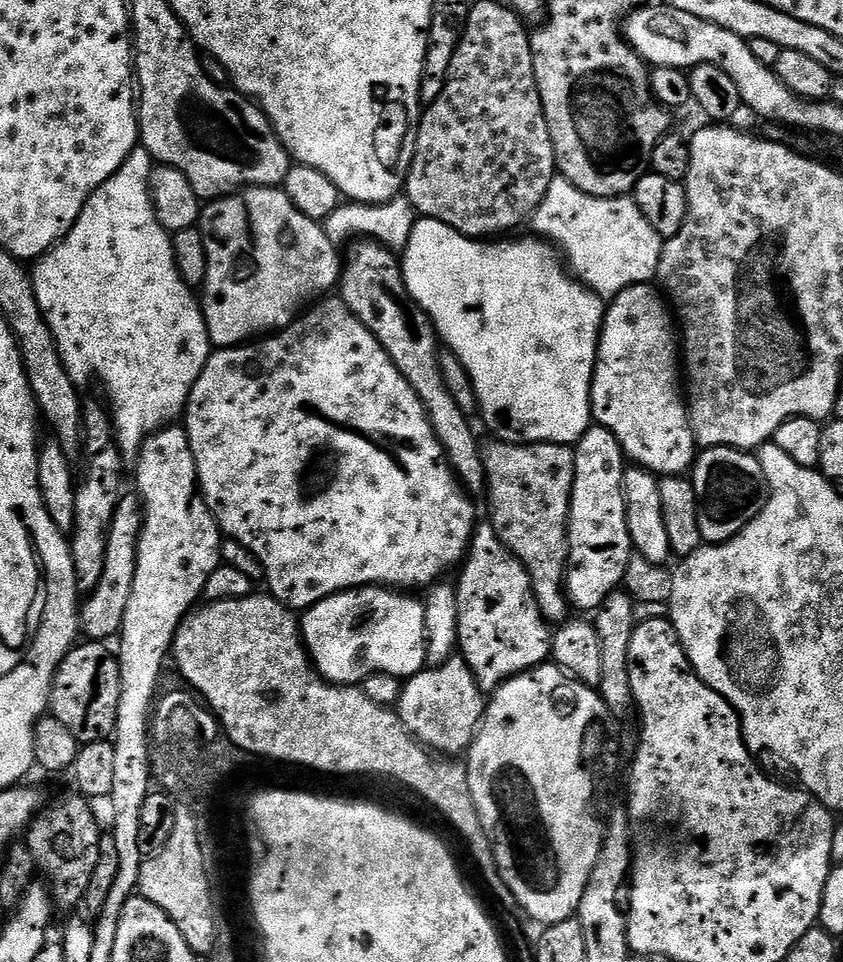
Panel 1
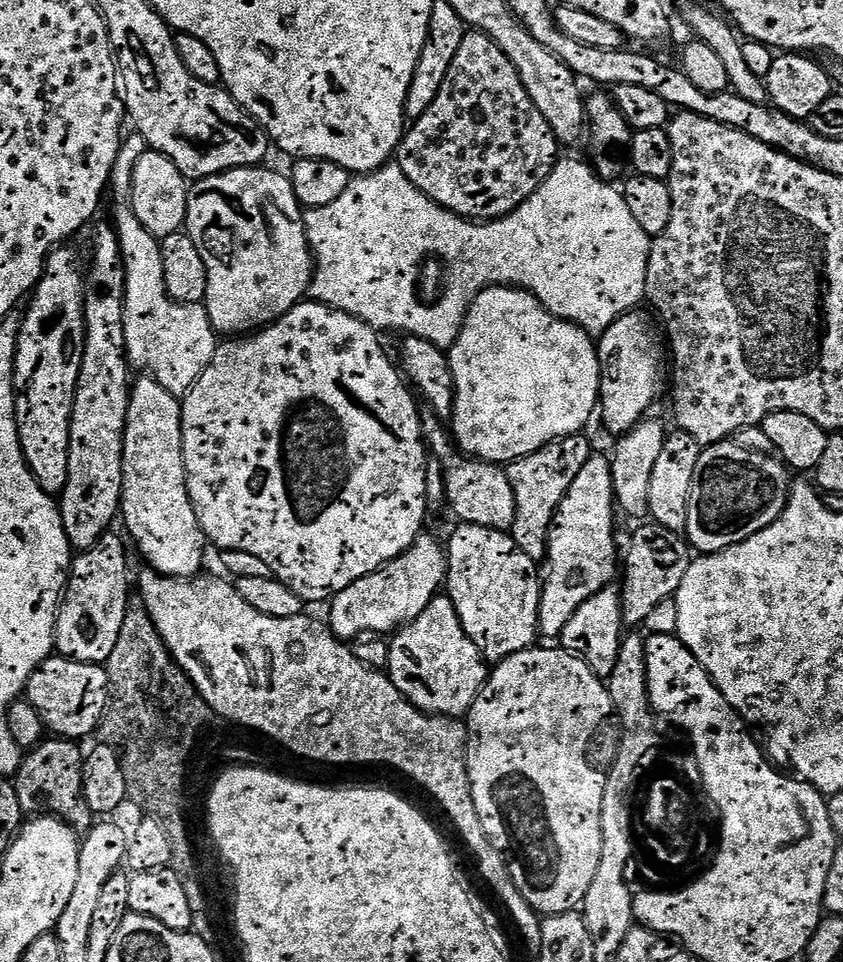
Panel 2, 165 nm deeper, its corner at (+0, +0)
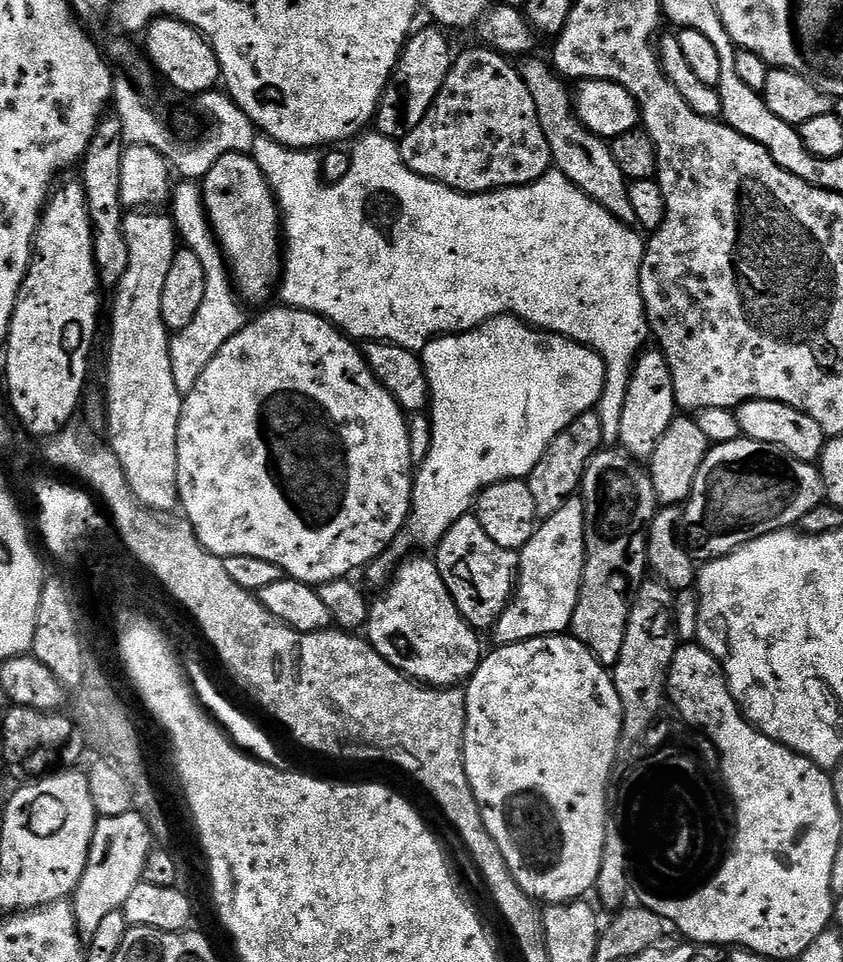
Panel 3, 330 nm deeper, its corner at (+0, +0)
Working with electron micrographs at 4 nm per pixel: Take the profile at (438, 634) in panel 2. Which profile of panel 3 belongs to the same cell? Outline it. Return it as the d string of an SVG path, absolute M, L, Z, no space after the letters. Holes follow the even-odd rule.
M424 556L405 559L384 596L371 601L366 639L390 666L413 680L434 688L455 688L471 680L481 662L479 635L466 623L450 590L446 590L435 559Z

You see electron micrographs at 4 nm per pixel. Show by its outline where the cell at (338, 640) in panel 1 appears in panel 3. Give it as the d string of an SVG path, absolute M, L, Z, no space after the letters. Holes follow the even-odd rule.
M507 314L496 316L493 320L487 320L484 324L479 324L477 328L473 328L470 332L459 333L458 338L437 338L428 343L427 348L419 353L419 358L424 364L425 370L428 372L428 385L430 386L430 415L432 418L432 437L430 438L430 454L428 460L418 465L418 475L412 481L412 511L409 515L408 522L404 526L404 531L400 532L387 550L387 554L376 557L370 565L370 573L376 580L387 581L390 574L395 573L398 567L398 560L392 556L400 556L399 558L408 558L413 555L416 550L432 550L435 549L437 543L444 537L444 532L450 530L450 526L454 522L458 522L460 517L469 515L473 511L476 500L481 492L485 492L490 486L494 486L503 480L523 480L534 470L534 466L538 466L538 462L542 458L542 454L550 446L550 442L554 442L554 438L558 434L562 434L562 430L566 430L570 426L570 422L574 422L574 418L578 418L583 412L593 411L600 403L600 395L604 389L604 379L606 378L606 370L602 358L597 352L591 352L584 344L574 342L565 336L559 336L553 332L542 332L525 324L523 320L517 320L514 316Z

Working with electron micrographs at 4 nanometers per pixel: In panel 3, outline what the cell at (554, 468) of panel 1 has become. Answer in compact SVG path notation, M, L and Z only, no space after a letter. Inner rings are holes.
M596 410L583 412L578 418L574 418L574 422L570 422L570 426L562 430L562 434L554 438L554 442L550 442L538 466L534 466L534 470L526 477L530 495L534 498L537 517L552 516L567 500L577 495L588 461L601 451L603 444L602 422L600 413Z

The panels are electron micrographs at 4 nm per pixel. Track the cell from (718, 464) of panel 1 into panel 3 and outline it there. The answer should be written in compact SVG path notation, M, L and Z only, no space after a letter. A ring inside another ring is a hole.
M731 440L725 444L718 444L709 447L706 458L702 462L702 466L698 470L698 478L694 478L694 486L692 492L688 495L688 499L682 508L682 540L688 550L688 555L696 562L707 562L716 560L720 556L730 554L734 549L741 548L746 542L754 542L754 538L762 538L771 532L791 529L793 526L799 525L800 520L806 514L810 514L810 510L817 508L822 503L824 496L824 484L820 480L820 470L815 463L807 464L798 458L794 458L790 454L786 454L780 448L770 446L766 442L754 442L753 440Z

